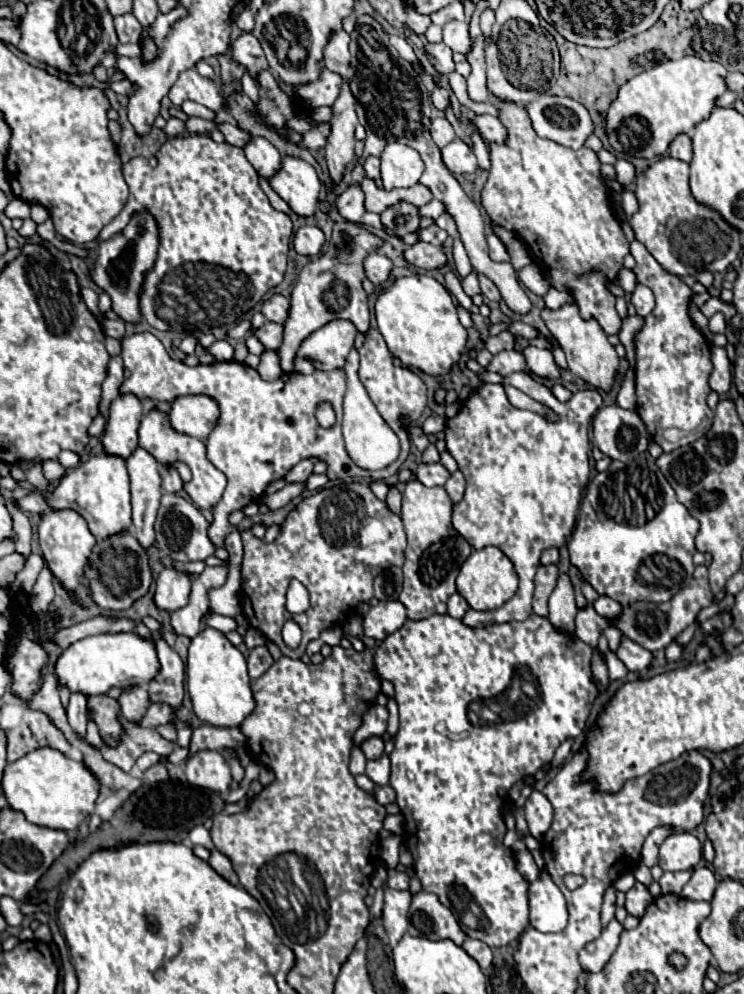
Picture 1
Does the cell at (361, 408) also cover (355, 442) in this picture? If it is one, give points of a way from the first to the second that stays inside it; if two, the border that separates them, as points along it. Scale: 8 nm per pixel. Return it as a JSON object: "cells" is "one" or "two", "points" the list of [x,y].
{"cells":"one","points":[[357,425]]}

